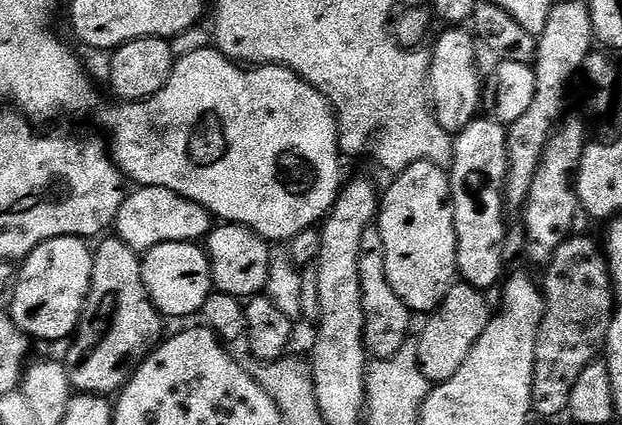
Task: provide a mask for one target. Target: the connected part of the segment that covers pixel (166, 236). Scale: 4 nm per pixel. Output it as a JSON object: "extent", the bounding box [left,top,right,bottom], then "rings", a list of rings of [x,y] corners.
{"extent":[113,185,213,255],"rings":[[[145,185],[134,191],[128,192],[126,199],[121,203],[121,211],[117,211],[113,226],[114,236],[121,238],[133,252],[146,255],[148,251],[161,243],[181,243],[182,241],[199,243],[211,232],[213,218],[205,207],[165,187]]]}

